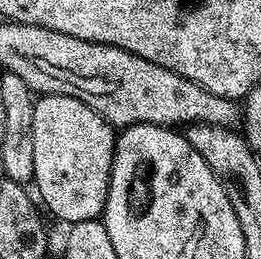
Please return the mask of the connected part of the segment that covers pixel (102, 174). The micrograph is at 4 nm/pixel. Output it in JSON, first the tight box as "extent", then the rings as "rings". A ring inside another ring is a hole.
{"extent":[31,94,117,224],"rings":[[[43,94],[35,101],[35,121],[31,127],[35,139],[35,172],[33,182],[44,209],[64,224],[100,219],[113,171],[113,154],[117,134],[95,108],[75,100],[75,96]]]}

